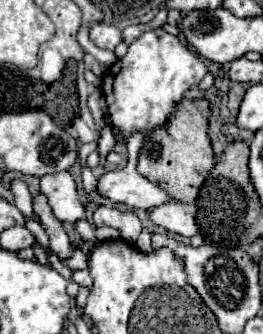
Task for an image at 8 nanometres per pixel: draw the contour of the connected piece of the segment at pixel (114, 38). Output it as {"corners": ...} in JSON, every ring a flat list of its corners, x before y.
{"corners":[[104,22,94,24,94,26,90,28,90,38,92,38,92,42,94,42,96,46,106,48,106,50,114,50,114,48,122,42,120,30,118,30,116,26,104,24]]}

